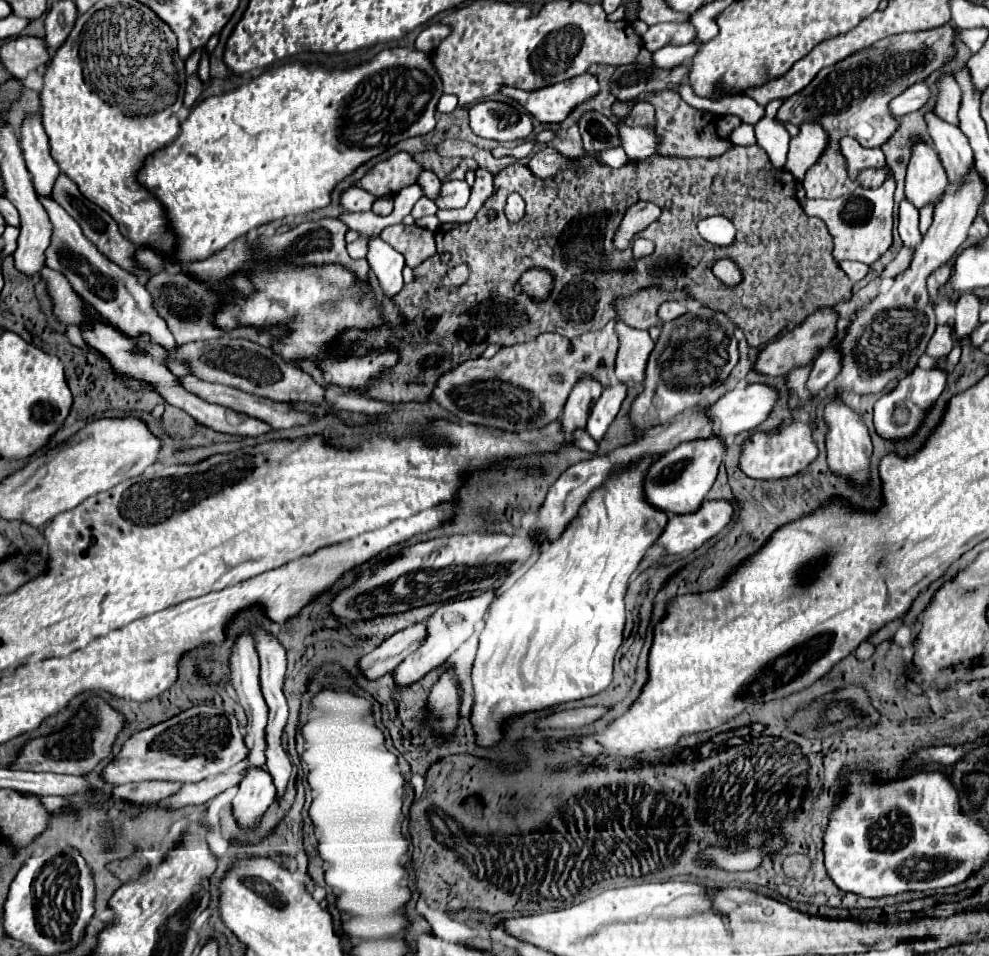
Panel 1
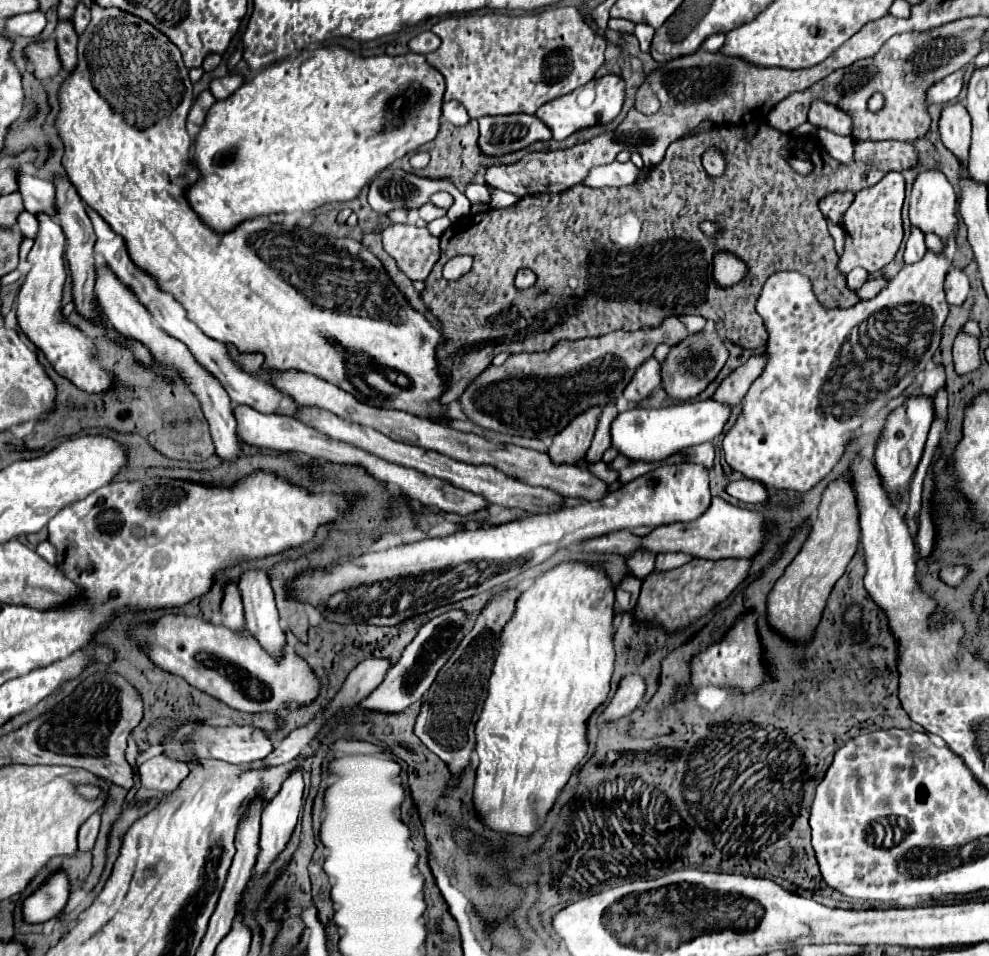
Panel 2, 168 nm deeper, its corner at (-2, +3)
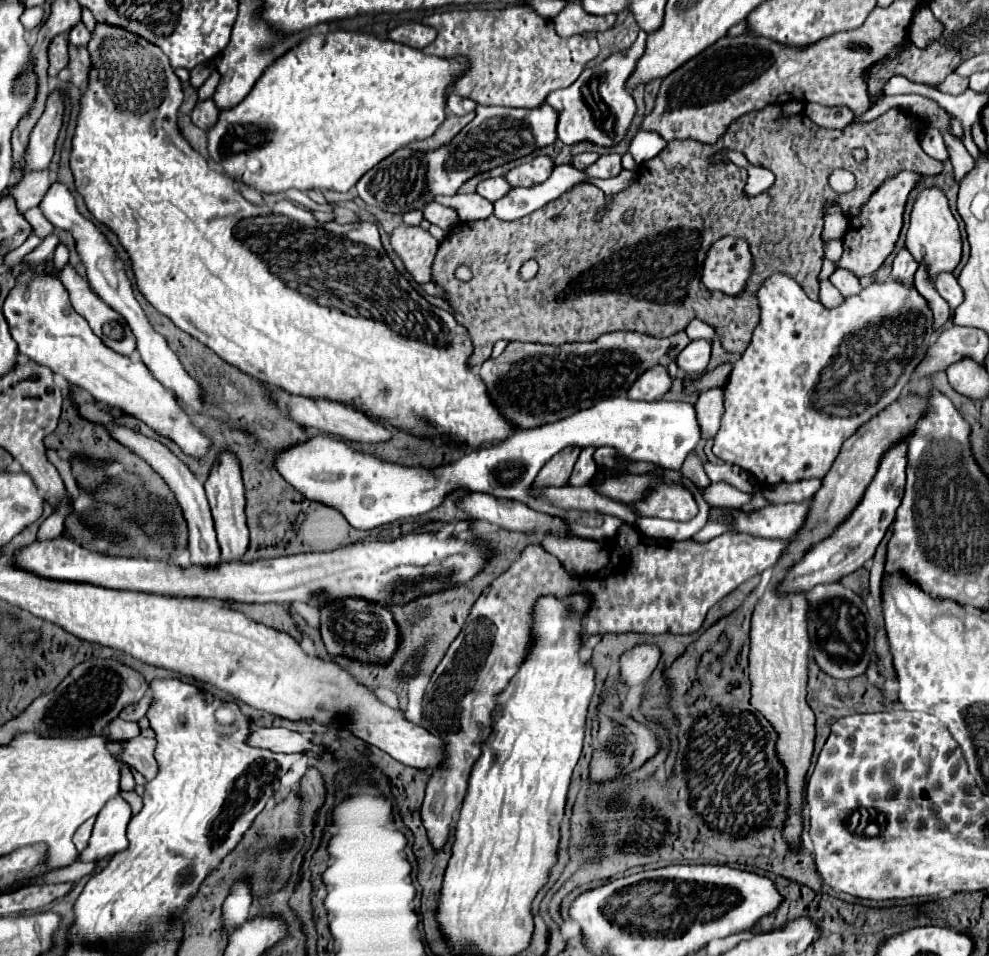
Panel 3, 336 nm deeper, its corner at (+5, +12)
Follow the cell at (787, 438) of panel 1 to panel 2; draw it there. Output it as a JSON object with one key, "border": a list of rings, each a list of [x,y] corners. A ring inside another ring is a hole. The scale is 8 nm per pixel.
{"border":[[[948,243],[942,245],[940,253],[926,251],[922,261],[906,265],[876,297],[858,301],[848,309],[820,307],[810,279],[800,273],[784,271],[772,275],[756,303],[756,311],[768,329],[768,363],[746,393],[742,415],[724,437],[726,463],[744,477],[774,489],[808,491],[828,475],[844,453],[848,433],[884,409],[890,399],[898,397],[912,383],[914,375],[924,371],[938,349],[942,325],[948,315],[942,289],[944,275],[950,267],[946,249]]]}

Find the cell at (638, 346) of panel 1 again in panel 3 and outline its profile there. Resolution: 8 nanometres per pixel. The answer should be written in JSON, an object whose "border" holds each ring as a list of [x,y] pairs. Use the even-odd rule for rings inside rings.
{"border":[[[663,366],[647,370],[627,392],[631,400],[645,400],[653,402],[663,398],[671,390],[671,376]]]}

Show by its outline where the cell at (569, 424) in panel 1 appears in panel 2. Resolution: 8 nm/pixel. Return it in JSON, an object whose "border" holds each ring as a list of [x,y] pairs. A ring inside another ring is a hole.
{"border":[[[590,407],[584,413],[576,415],[558,435],[554,435],[552,445],[548,449],[548,455],[554,463],[570,463],[574,465],[578,459],[582,459],[590,447],[592,435],[596,431],[600,407]]]}

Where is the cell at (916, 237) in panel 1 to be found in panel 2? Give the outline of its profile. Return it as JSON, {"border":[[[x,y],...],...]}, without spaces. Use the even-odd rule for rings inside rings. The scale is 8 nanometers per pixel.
{"border":[[[910,227],[910,237],[906,241],[906,251],[904,251],[904,263],[910,265],[910,263],[916,263],[924,257],[926,253],[926,245],[924,245],[924,235],[918,227]]]}

